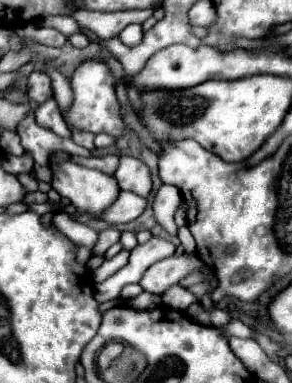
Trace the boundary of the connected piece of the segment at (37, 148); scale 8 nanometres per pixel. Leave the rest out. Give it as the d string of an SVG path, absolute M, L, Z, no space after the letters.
M32 113L18 125L18 135L22 139L24 151L34 159L34 165L38 165L38 167L48 167L52 155L56 155L60 151L64 151L68 155L82 155L82 157L92 155L88 149L76 145L72 139L62 139L62 137L54 135L52 131L38 127Z

